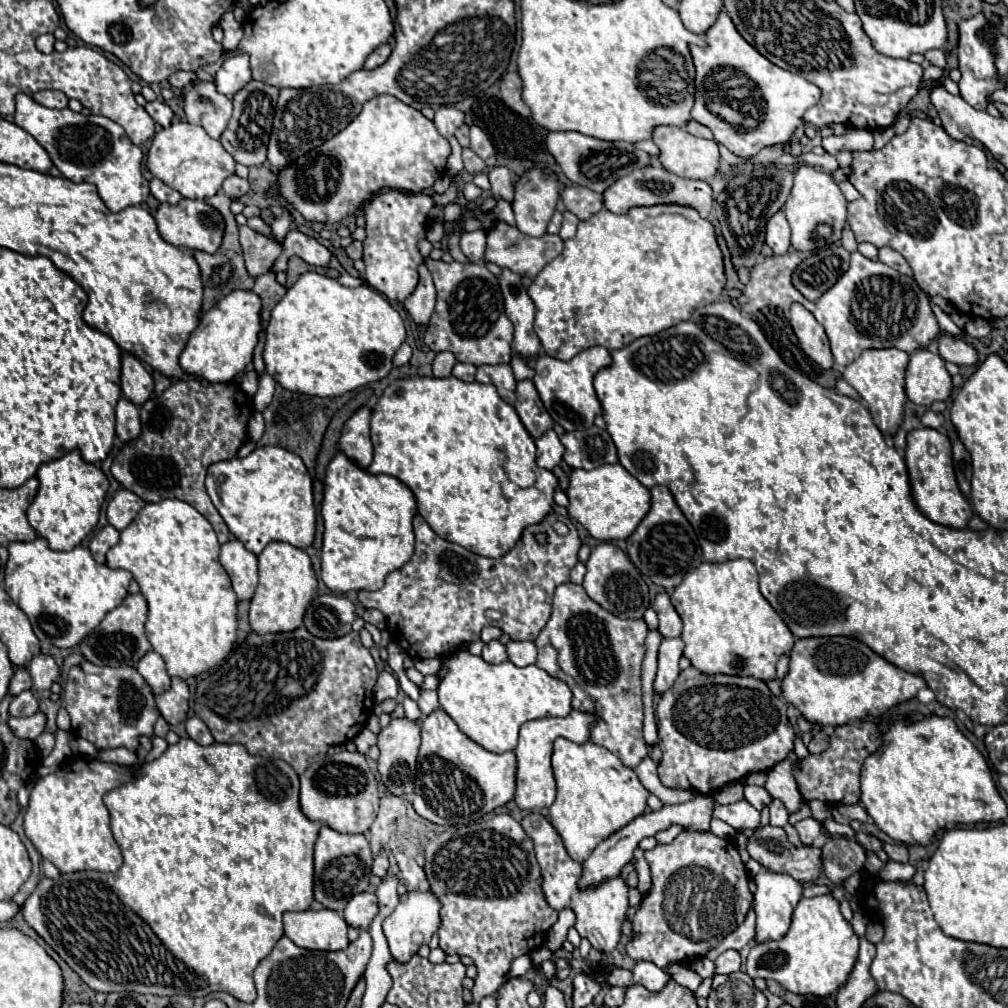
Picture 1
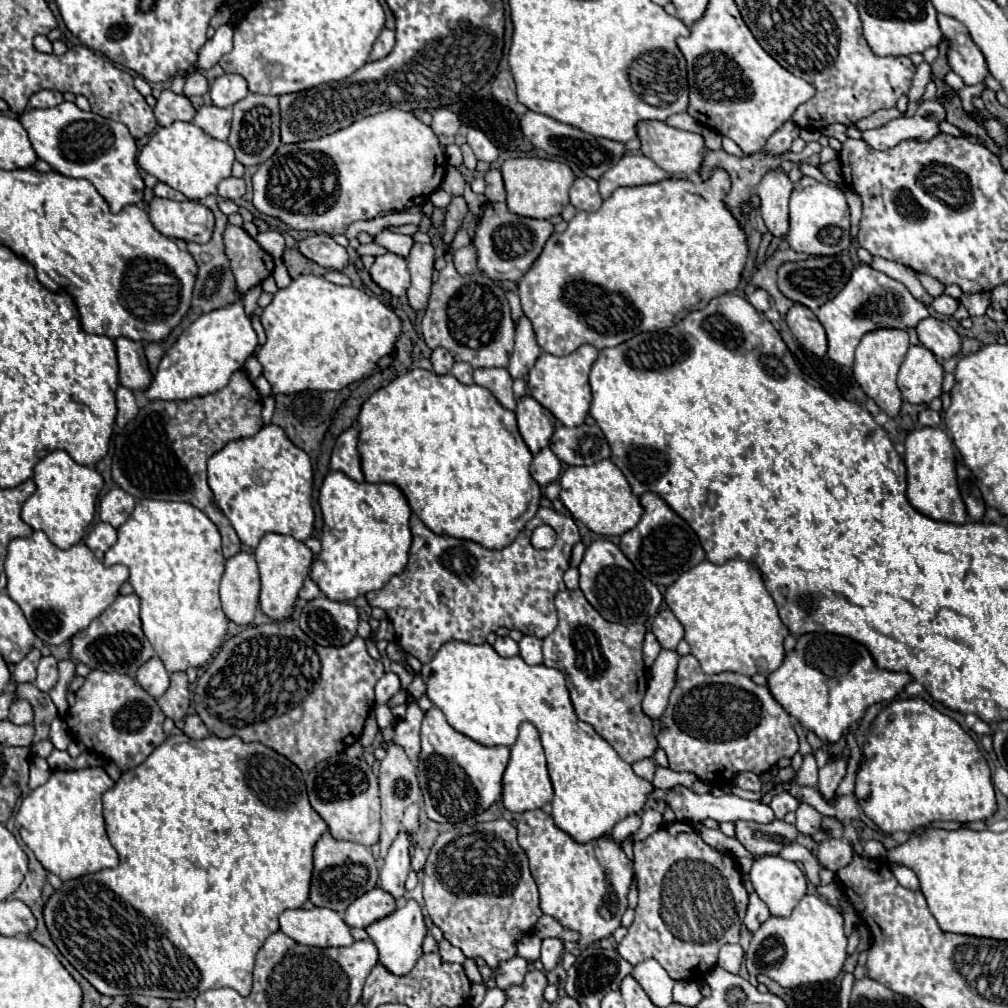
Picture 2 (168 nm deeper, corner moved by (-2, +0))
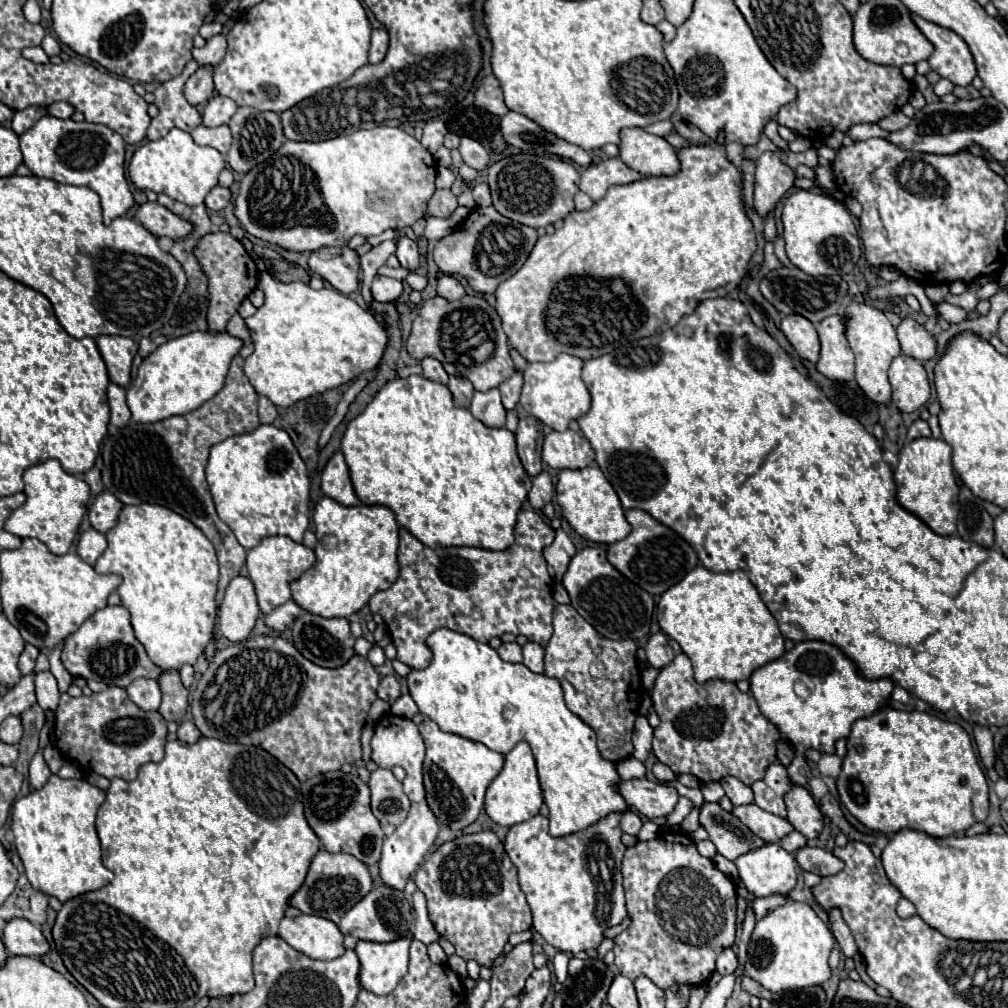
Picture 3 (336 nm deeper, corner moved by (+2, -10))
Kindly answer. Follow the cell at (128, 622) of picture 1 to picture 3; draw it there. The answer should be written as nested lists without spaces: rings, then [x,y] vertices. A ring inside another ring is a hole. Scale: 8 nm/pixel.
[[[107,606],[85,620],[77,632],[65,638],[61,662],[73,676],[119,688],[127,688],[135,678],[159,678],[161,674],[161,668],[151,662],[143,644],[135,638],[131,628],[131,614],[125,606]]]

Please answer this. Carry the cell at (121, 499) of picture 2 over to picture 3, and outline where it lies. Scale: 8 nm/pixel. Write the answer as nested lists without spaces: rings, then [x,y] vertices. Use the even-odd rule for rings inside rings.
[[[103,492],[97,496],[97,500],[93,502],[93,506],[89,508],[89,522],[97,532],[107,534],[119,516],[119,510],[123,508],[123,504],[109,492]]]

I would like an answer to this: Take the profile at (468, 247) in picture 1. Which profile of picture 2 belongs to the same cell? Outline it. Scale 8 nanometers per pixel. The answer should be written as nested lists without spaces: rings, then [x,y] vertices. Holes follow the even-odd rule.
[[[465,246],[465,248],[457,250],[455,256],[453,256],[453,264],[455,264],[455,270],[457,270],[461,276],[473,274],[473,272],[477,270],[477,268],[475,268],[475,248]]]

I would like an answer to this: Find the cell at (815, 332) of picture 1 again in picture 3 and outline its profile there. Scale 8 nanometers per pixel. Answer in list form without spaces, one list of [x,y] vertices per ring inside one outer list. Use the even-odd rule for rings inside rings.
[[[799,314],[785,316],[781,320],[781,330],[801,358],[809,362],[819,360],[819,338],[817,338],[815,326],[807,318]]]

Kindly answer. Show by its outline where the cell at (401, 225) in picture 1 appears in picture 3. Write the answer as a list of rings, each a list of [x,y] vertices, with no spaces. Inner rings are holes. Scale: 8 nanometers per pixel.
[[[375,276],[371,286],[371,294],[377,302],[393,302],[401,296],[401,292],[403,292],[403,284],[387,276]]]

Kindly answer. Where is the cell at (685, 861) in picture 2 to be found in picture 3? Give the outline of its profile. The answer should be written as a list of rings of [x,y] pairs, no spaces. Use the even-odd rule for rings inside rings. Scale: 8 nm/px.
[[[667,830],[651,842],[629,846],[621,872],[633,922],[615,938],[617,972],[631,980],[645,974],[663,990],[675,982],[705,984],[715,972],[719,950],[735,944],[737,892],[733,882],[709,858],[703,858],[691,836],[681,830]]]

